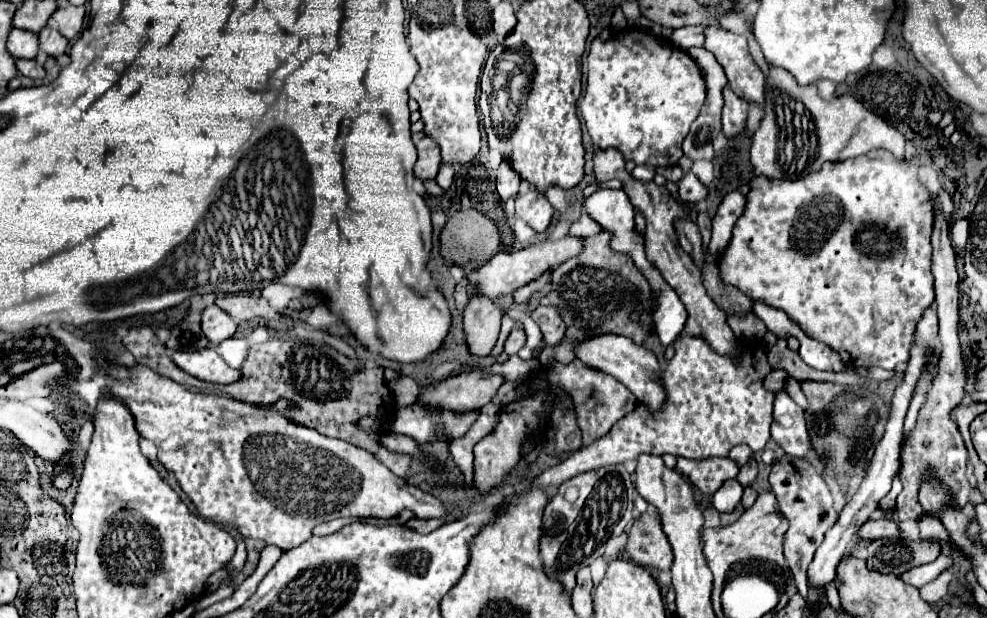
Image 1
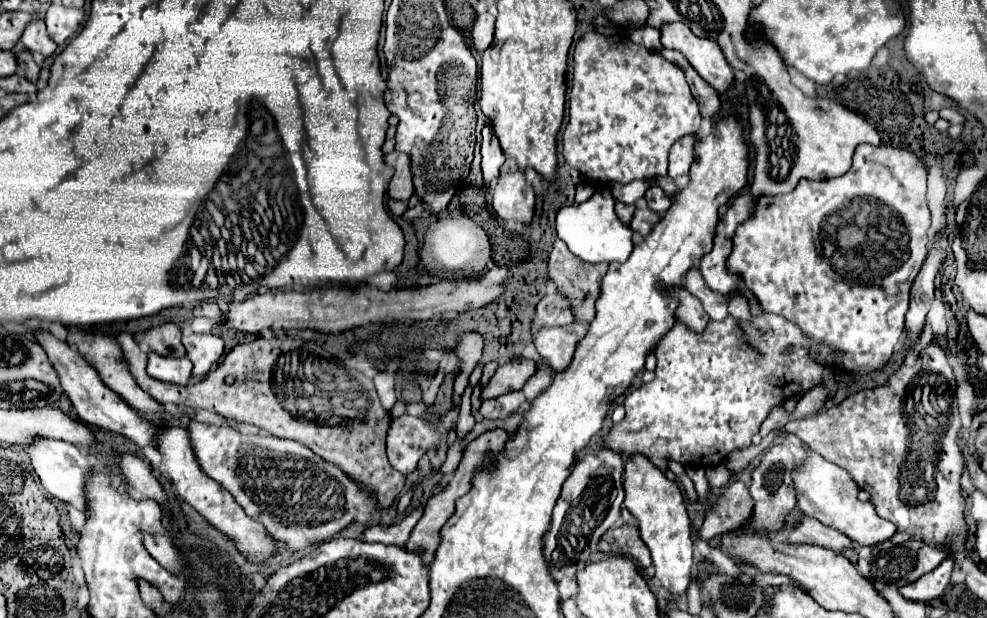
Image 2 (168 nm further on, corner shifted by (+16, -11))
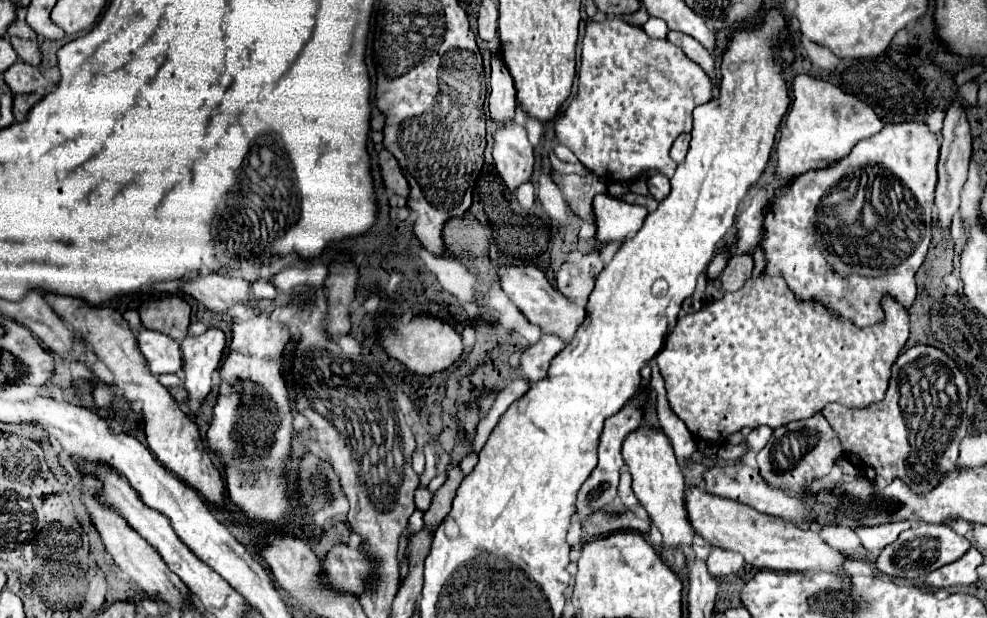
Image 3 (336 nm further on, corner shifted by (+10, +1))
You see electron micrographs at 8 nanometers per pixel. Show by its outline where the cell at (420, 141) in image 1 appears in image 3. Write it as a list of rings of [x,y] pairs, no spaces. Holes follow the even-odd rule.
[[[380,150],[380,158],[378,158],[378,162],[380,162],[380,168],[382,168],[384,184],[386,184],[388,188],[392,188],[396,194],[400,194],[400,196],[408,196],[410,186],[408,186],[406,178],[402,176],[402,168],[400,168],[398,160],[394,158],[394,154],[388,152],[388,150]]]

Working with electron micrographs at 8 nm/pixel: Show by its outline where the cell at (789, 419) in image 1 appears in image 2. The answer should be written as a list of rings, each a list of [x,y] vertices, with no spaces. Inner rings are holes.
[[[808,450],[806,462],[792,474],[794,486],[798,490],[798,508],[804,512],[808,518],[816,518],[822,524],[836,528],[838,532],[846,534],[850,540],[858,542],[860,546],[876,546],[880,542],[890,540],[896,534],[896,526],[880,516],[876,516],[874,508],[870,502],[860,502],[858,496],[858,486],[844,472],[844,468],[824,460],[820,454]]]

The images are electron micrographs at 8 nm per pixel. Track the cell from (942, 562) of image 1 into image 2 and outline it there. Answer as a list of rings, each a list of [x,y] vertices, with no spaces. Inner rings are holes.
[[[954,558],[944,560],[944,564],[940,564],[936,572],[930,572],[928,576],[924,576],[924,580],[918,580],[916,584],[908,584],[900,588],[900,594],[906,600],[914,600],[914,602],[930,602],[934,598],[944,596],[946,590],[952,586],[950,578],[952,578],[954,564],[956,564]]]

